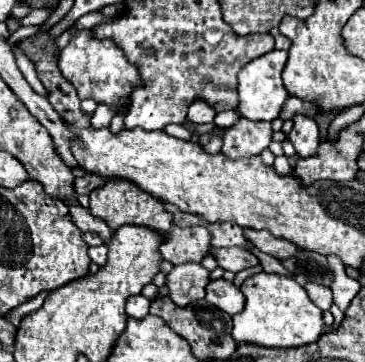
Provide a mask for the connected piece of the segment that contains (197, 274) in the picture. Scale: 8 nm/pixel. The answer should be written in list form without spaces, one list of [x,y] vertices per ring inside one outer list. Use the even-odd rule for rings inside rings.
[[[179,264],[165,276],[165,286],[169,288],[169,298],[185,308],[195,300],[205,296],[205,286],[209,284],[209,272],[201,264]]]

